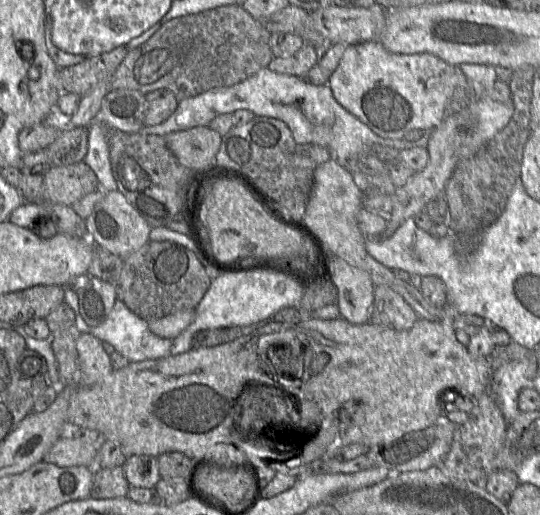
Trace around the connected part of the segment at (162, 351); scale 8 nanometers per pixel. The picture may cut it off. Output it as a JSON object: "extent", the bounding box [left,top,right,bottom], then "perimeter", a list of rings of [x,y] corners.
{"extent":[64,287,173,362],"perimeter":[[[64,287],[64,302],[67,303],[74,311],[77,334],[91,334],[98,338],[101,342],[110,343],[115,348],[115,352],[118,352],[130,362],[159,359],[170,355],[171,353],[173,340],[154,335],[150,331],[148,323],[132,313],[119,299],[116,300],[107,319],[101,325],[95,327],[88,326],[82,319],[79,313],[77,292]]]}

